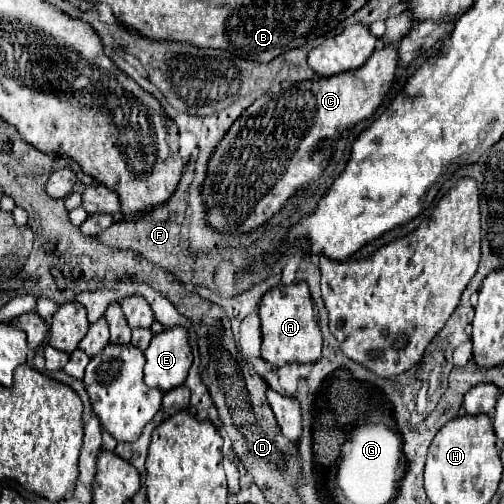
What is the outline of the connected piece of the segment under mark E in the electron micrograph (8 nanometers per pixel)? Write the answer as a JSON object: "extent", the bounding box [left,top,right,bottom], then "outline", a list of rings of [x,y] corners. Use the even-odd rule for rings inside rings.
{"extent":[144,326,192,392],"outline":[[[180,326],[156,334],[144,352],[144,382],[150,388],[168,392],[184,384],[192,366],[192,350],[188,344],[188,332]]]}

